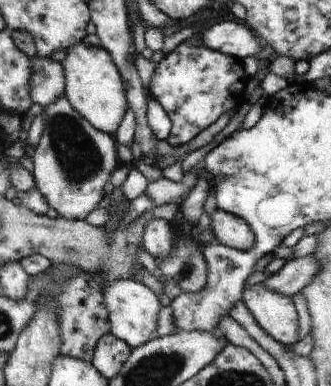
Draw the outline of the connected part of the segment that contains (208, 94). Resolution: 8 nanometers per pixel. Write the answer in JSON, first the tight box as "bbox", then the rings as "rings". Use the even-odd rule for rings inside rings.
{"bbox":[150,32,246,147],"rings":[[[197,32],[168,53],[155,67],[150,80],[151,97],[164,108],[171,120],[172,130],[166,142],[173,147],[188,145],[200,136],[214,120],[234,108],[246,88],[246,74],[233,55],[214,50]]]}

